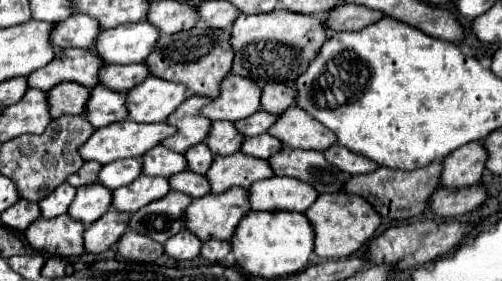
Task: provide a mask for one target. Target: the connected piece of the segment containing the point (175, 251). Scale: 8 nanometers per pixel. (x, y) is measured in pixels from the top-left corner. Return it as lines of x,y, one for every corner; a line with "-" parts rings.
180,231
178,235
170,237
170,241
166,241
164,245
164,253
172,259
184,261
184,259
194,259
198,257
198,249
202,247
202,243
198,241
198,237
192,237
190,231

